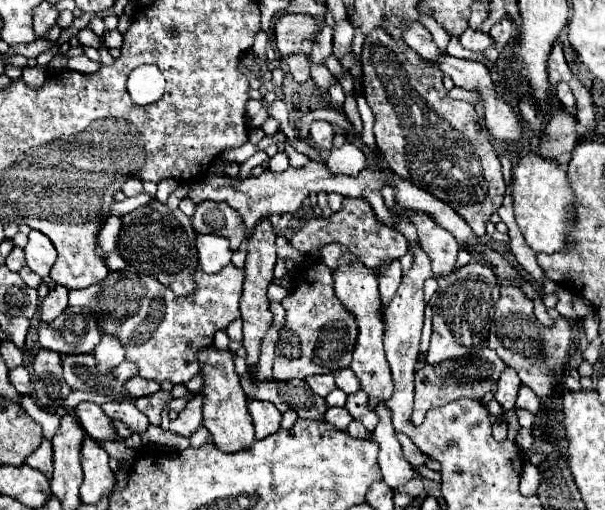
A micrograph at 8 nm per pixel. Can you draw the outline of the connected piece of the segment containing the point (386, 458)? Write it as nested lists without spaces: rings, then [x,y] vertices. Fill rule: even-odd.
[[[380,402],[374,410],[376,410],[380,422],[378,422],[376,430],[372,432],[372,436],[380,444],[378,462],[380,462],[382,478],[390,488],[398,488],[404,482],[408,482],[410,478],[414,478],[416,472],[412,470],[408,460],[404,458],[402,446],[396,438],[396,430],[390,422],[390,408],[386,408],[386,402]]]

